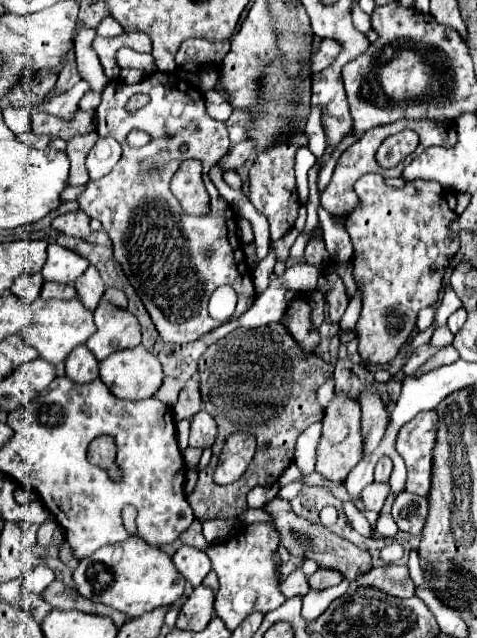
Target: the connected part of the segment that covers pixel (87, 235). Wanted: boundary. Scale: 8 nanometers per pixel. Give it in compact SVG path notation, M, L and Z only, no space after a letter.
M73 211L67 215L59 215L53 219L51 227L67 237L79 237L83 241L93 241L93 231L89 229L89 217L83 211Z

